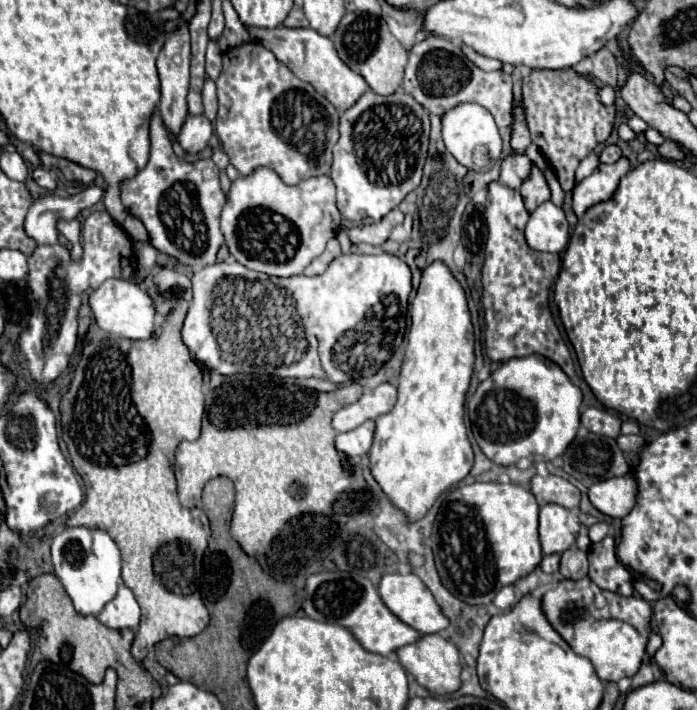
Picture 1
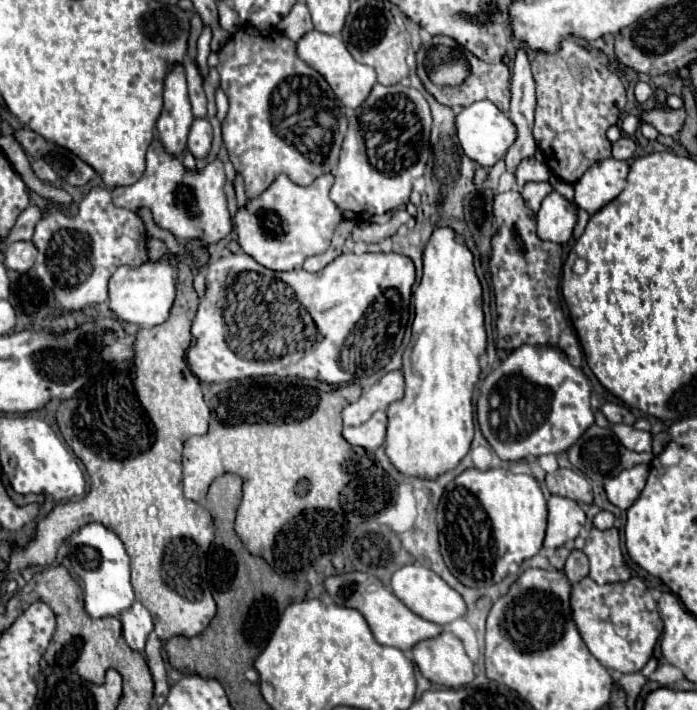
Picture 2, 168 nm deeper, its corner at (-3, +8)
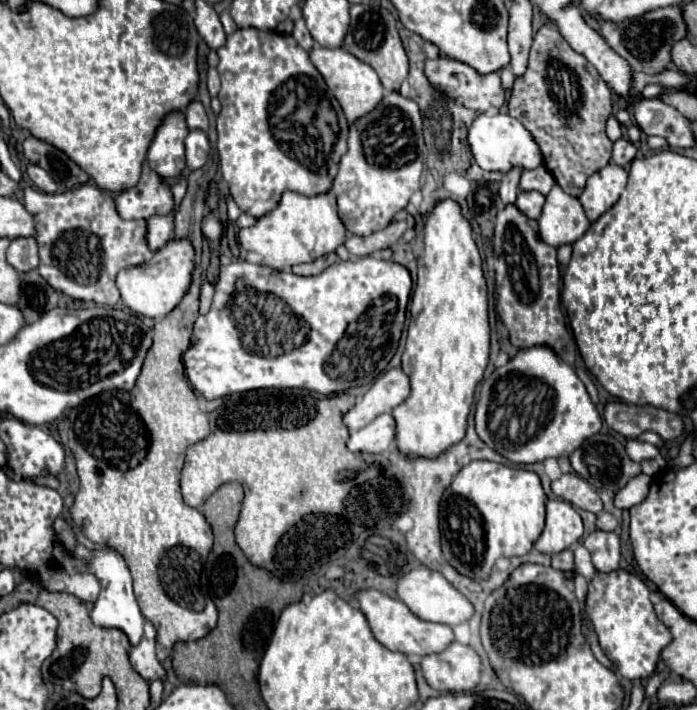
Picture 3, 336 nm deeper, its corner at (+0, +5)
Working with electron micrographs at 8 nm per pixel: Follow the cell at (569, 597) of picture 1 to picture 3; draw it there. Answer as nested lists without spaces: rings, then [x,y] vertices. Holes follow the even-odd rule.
[[[623,569],[607,575],[607,587],[601,585],[601,589],[597,589],[589,583],[583,615],[593,625],[603,653],[613,661],[619,675],[625,679],[649,677],[655,671],[661,649],[671,641],[669,629],[655,615],[644,579]]]

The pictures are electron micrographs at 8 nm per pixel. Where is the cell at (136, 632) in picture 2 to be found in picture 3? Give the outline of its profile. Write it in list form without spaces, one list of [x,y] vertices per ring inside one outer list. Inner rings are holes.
[[[145,621],[145,639],[141,639],[141,643],[131,649],[129,659],[131,659],[133,669],[145,681],[165,679],[165,671],[155,657],[155,627],[153,627],[153,623]]]

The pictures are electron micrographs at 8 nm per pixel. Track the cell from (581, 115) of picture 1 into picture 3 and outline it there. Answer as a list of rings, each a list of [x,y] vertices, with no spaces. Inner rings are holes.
[[[543,25],[531,45],[529,67],[523,77],[515,79],[509,115],[523,123],[539,145],[545,167],[555,177],[557,185],[579,197],[589,175],[611,161],[611,141],[605,135],[605,123],[613,109],[613,93],[597,75],[597,69],[569,47],[563,35],[549,25]]]

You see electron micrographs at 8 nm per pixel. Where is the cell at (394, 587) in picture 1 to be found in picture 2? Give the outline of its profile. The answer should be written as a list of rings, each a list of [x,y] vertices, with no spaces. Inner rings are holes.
[[[410,564],[410,566],[404,566],[400,570],[394,572],[392,576],[392,590],[394,594],[418,616],[422,616],[424,620],[430,620],[430,622],[436,622],[440,626],[446,626],[450,622],[454,622],[456,618],[462,618],[466,614],[466,602],[464,598],[454,590],[450,588],[436,572],[432,572],[430,568],[422,566],[422,564]]]

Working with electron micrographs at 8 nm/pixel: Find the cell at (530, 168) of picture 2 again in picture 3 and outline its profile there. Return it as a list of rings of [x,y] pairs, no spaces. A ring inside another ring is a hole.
[[[543,165],[537,167],[537,169],[527,169],[527,171],[523,171],[521,183],[519,183],[519,187],[521,187],[523,191],[539,191],[539,193],[543,193],[543,195],[547,195],[553,185],[555,185],[555,179],[553,179],[553,175],[549,173],[549,169],[545,169]]]

